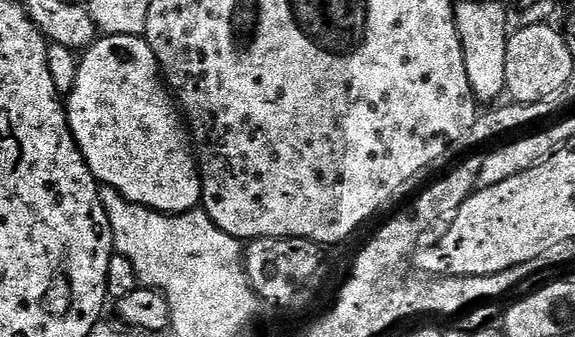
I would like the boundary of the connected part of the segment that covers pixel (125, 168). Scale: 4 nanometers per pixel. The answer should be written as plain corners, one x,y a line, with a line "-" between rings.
101,35
91,48
87,49
79,57
76,65
76,78
71,91
67,93
66,111
68,113
68,128
72,131
72,137
76,140
76,148
82,154
86,166
93,176
105,188
112,188
119,196
124,196
131,204
141,204
143,208
151,208
153,212
165,214
179,214
190,212
201,203
200,199
200,169
194,159
194,149
190,139
190,133
166,87
161,74
160,64
156,61
154,50
148,45
147,40
141,36
107,36

